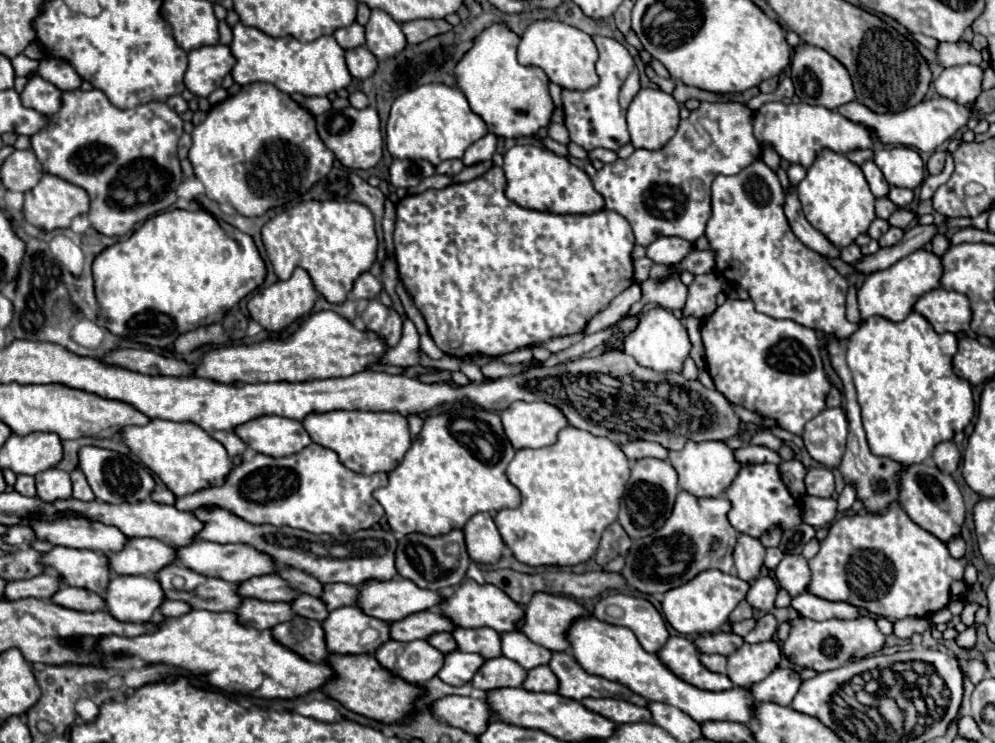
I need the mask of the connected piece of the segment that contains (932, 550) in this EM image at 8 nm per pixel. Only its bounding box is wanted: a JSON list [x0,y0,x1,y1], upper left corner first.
[809,504,967,622]

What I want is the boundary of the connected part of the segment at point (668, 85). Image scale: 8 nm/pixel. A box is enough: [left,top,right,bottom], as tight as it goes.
[647,66,675,94]

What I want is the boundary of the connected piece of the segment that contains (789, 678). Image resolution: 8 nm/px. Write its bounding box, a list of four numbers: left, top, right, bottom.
[749,668,801,706]

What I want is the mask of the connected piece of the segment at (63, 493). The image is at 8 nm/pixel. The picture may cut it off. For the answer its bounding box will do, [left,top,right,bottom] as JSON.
[35,468,71,502]

